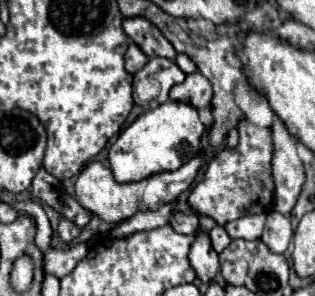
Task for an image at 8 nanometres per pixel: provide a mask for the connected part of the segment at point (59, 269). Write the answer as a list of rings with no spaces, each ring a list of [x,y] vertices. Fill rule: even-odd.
[[[75,244],[69,250],[53,250],[45,252],[45,272],[57,278],[67,276],[83,258],[87,256],[87,244]]]

